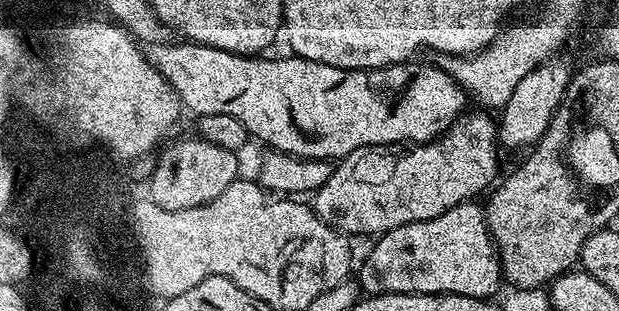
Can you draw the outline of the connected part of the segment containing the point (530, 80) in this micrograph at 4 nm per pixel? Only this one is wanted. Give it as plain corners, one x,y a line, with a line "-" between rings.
561,59
548,60
535,70
531,70
531,74
527,74
527,78
523,78
519,86
515,86
515,94
507,98
504,108
500,109
497,127
497,136
502,149
525,147
528,149
536,145
549,129
557,108
565,99
565,91
571,79
571,67
569,68
567,61

